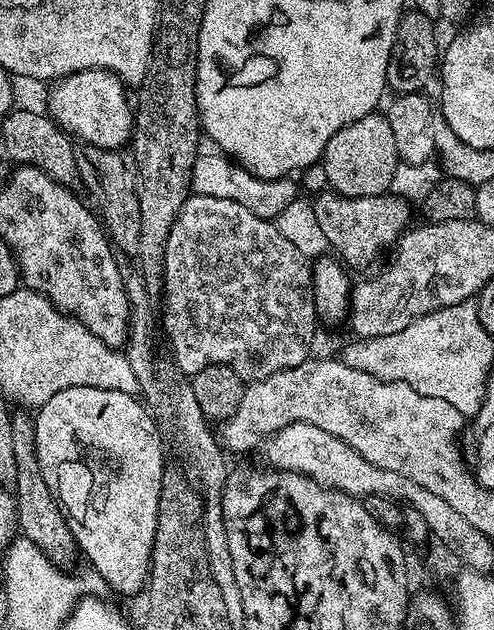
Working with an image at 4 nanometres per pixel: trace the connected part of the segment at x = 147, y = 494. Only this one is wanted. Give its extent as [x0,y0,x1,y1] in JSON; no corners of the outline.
[34,387,165,595]

